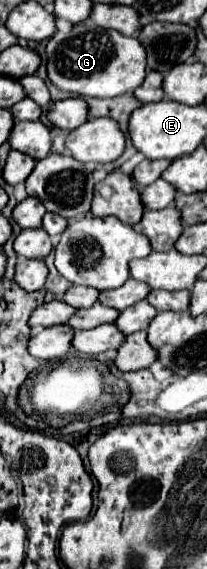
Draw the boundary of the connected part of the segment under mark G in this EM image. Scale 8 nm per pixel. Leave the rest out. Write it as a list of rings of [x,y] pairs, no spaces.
[[[90,21],[74,25],[68,33],[54,33],[46,43],[48,79],[64,93],[78,97],[118,97],[132,93],[146,77],[146,51],[136,37],[124,37],[114,29],[96,27]]]

